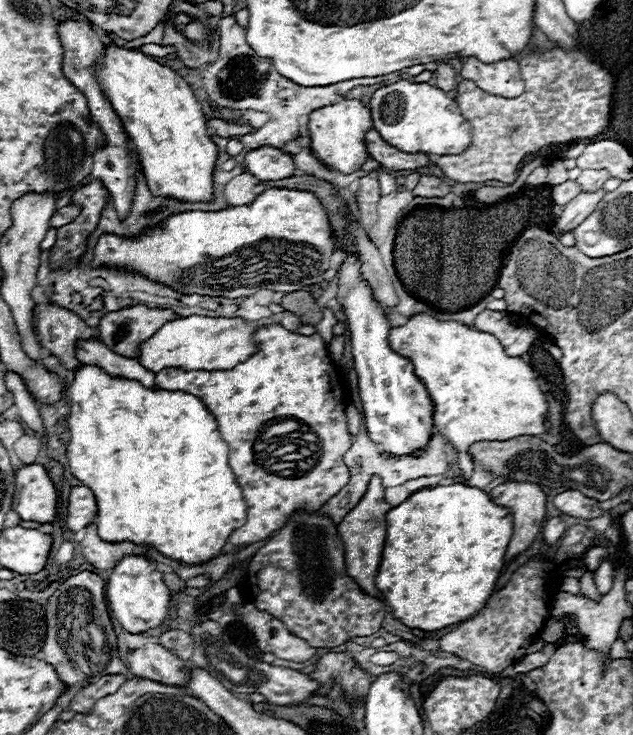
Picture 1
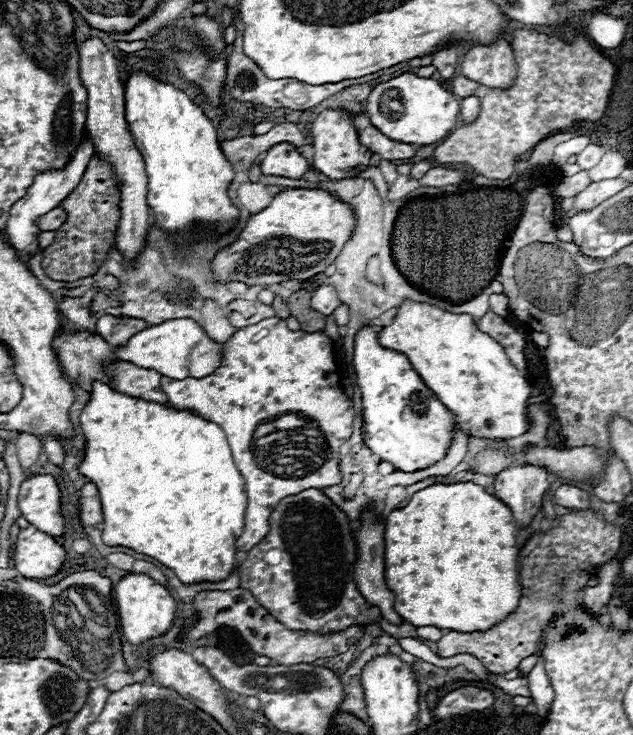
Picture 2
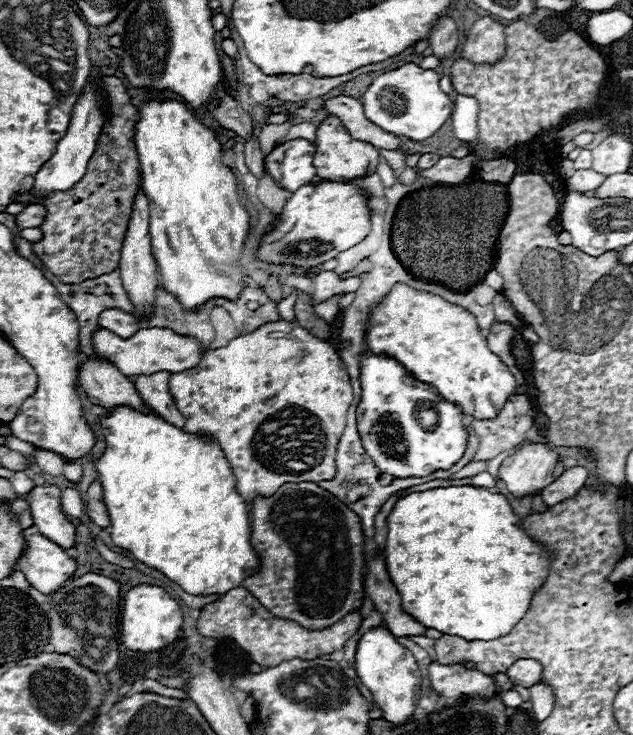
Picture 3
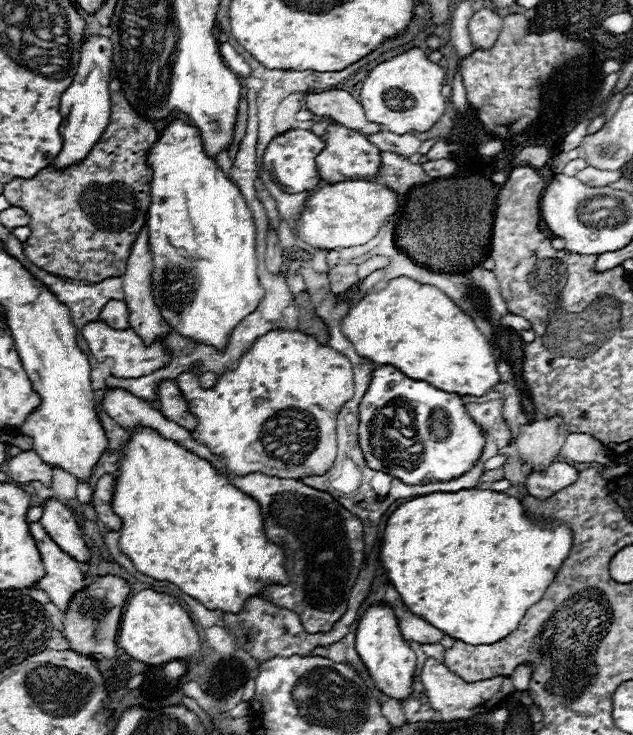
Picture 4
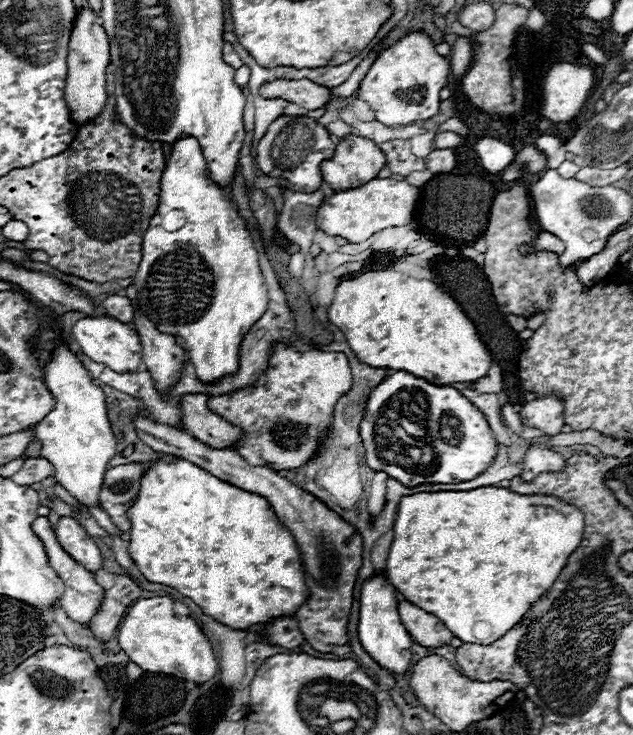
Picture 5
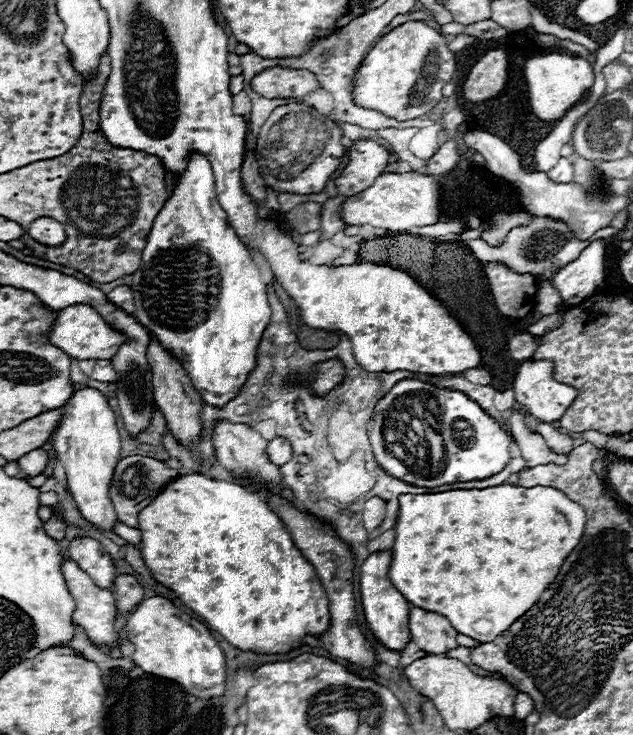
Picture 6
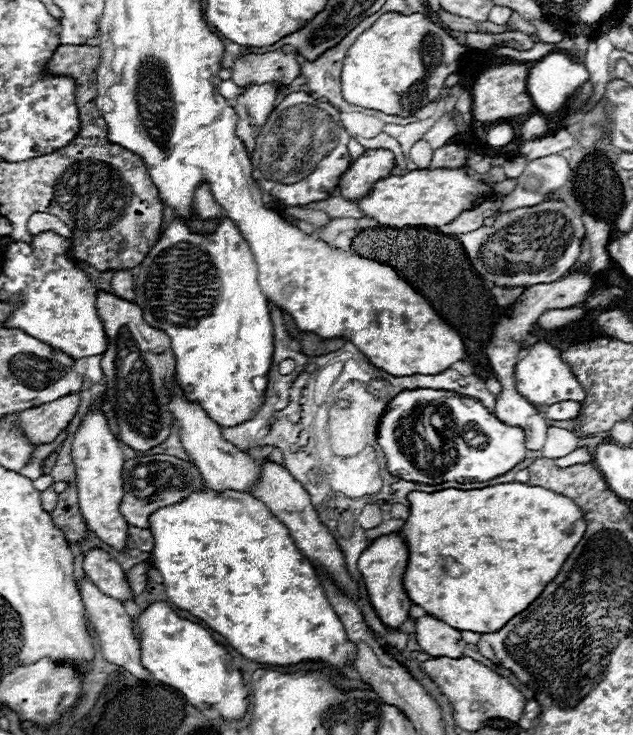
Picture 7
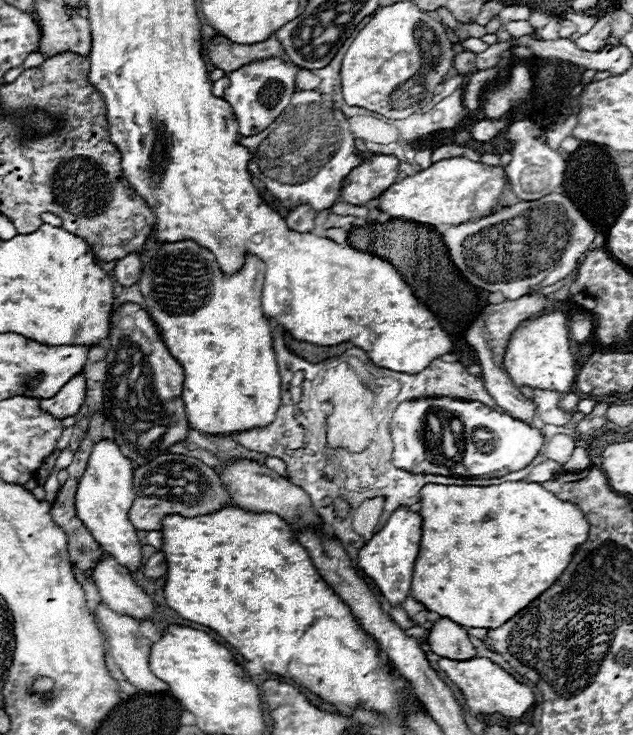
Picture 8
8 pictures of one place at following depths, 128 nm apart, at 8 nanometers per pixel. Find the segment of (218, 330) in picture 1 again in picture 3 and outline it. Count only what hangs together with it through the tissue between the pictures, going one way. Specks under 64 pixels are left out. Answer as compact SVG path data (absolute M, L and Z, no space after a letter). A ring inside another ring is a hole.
M142 328L132 338L120 338L108 330L98 330L92 336L94 350L100 356L106 356L112 360L124 376L134 374L154 374L154 372L184 372L190 368L196 368L204 356L200 350L200 342L192 336L180 336L170 328Z

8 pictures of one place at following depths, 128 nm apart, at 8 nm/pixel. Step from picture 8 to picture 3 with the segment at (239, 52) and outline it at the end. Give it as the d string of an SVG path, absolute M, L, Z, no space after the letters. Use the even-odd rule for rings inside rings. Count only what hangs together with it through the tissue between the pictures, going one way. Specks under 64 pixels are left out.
M336 96L336 98L326 100L324 108L332 116L338 116L342 124L346 126L346 130L356 140L362 140L362 142L372 144L374 148L386 148L386 150L398 150L402 146L402 142L396 136L384 132L382 128L378 128L364 116L364 106L356 98Z

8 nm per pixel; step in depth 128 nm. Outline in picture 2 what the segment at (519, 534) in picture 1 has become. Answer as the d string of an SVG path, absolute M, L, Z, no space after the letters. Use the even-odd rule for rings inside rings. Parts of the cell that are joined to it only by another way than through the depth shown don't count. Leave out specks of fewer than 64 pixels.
M514 466L502 470L494 480L494 496L512 508L520 528L530 526L542 508L542 498L550 486L550 474L540 466Z

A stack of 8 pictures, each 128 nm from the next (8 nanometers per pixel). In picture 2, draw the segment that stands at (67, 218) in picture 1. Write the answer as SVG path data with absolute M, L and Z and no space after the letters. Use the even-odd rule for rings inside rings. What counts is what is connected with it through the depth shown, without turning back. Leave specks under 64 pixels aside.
M54 208L52 212L44 214L44 216L38 220L38 226L40 226L42 230L56 230L56 228L60 228L60 226L66 222L66 218L68 218L66 210Z

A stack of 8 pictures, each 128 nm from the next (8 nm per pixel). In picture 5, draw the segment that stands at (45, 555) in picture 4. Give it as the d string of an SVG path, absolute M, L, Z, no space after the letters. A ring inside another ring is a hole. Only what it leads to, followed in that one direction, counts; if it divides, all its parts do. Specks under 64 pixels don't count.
M42 516L36 518L36 520L32 522L32 530L34 530L34 534L42 540L44 550L46 550L46 554L48 554L50 566L56 570L56 574L58 574L58 576L62 578L62 582L64 582L64 594L60 596L60 606L64 608L64 612L66 612L74 622L86 624L86 622L96 614L96 610L98 610L98 606L100 606L100 600L102 600L102 596L104 596L104 588L96 584L96 580L92 578L92 574L90 574L84 566L80 566L76 560L72 560L72 558L64 552L64 548L60 548L58 540L56 540L52 528L50 528L48 518L42 518Z

